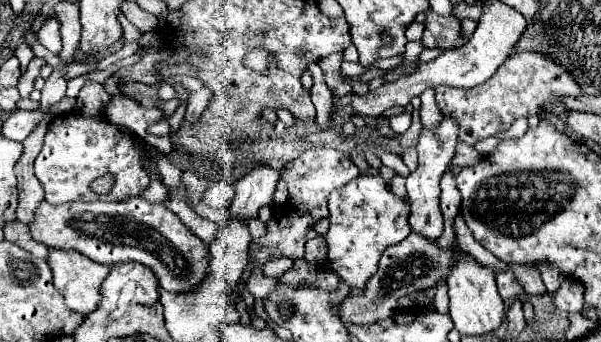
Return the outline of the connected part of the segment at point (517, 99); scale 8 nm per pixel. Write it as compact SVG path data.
M514 53L498 67L498 71L482 85L472 89L448 87L440 85L436 89L436 103L446 117L456 117L460 141L474 147L478 141L484 141L492 135L504 133L512 127L512 123L520 117L536 115L540 117L548 107L562 101L562 97L582 97L580 85L558 65L558 61L550 61L540 53Z

